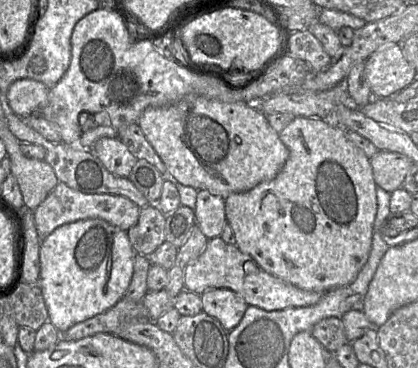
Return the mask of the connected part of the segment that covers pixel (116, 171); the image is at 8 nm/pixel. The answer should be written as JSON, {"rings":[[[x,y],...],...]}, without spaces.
{"rings":[[[117,137],[100,138],[92,147],[93,153],[114,175],[128,178],[138,159]]]}

